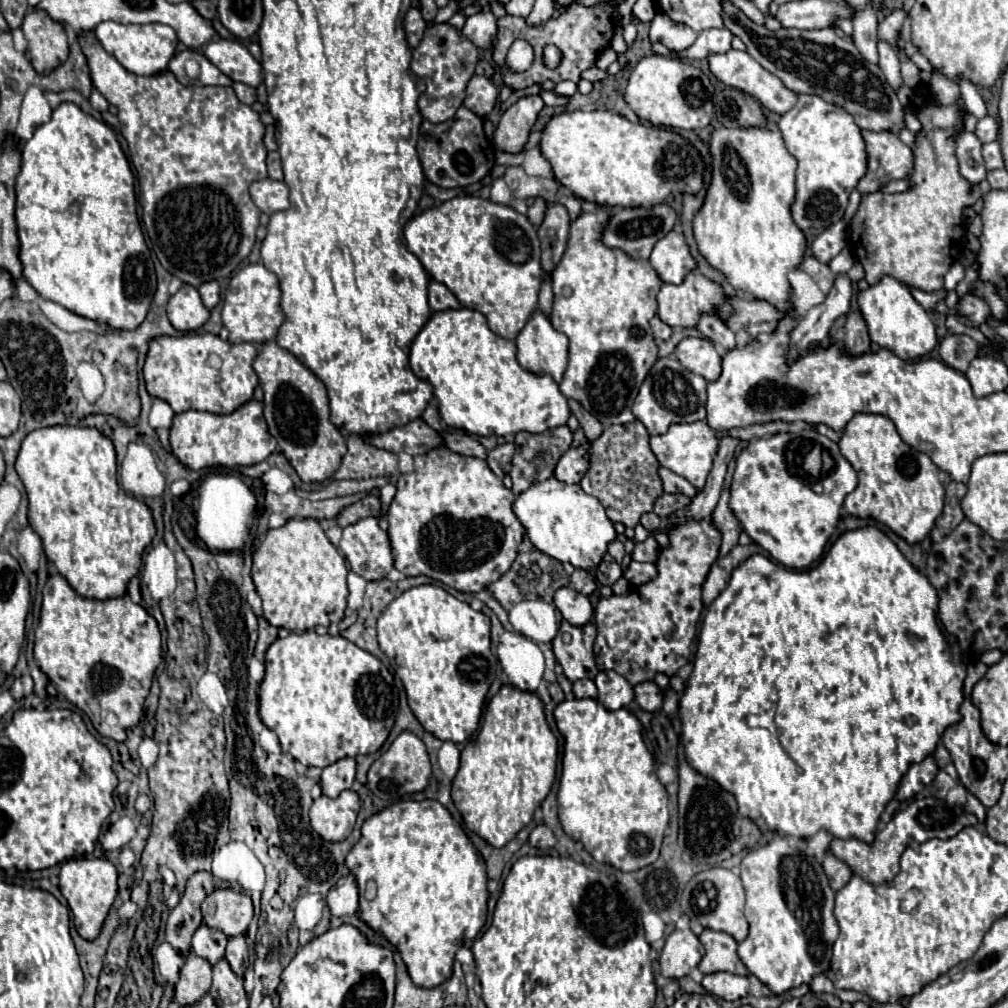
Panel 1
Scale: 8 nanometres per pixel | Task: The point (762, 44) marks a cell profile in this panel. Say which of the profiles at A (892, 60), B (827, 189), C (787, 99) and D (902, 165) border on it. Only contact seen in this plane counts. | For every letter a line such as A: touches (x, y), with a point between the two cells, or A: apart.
A: touches (885, 78)
B: touches (835, 105)
C: touches (770, 72)
D: touches (880, 131)

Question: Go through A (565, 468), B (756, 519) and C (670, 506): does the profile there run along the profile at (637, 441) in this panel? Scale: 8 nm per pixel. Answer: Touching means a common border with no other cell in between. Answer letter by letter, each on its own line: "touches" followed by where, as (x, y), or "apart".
A: touches (588, 463)
B: apart
C: touches (657, 499)

